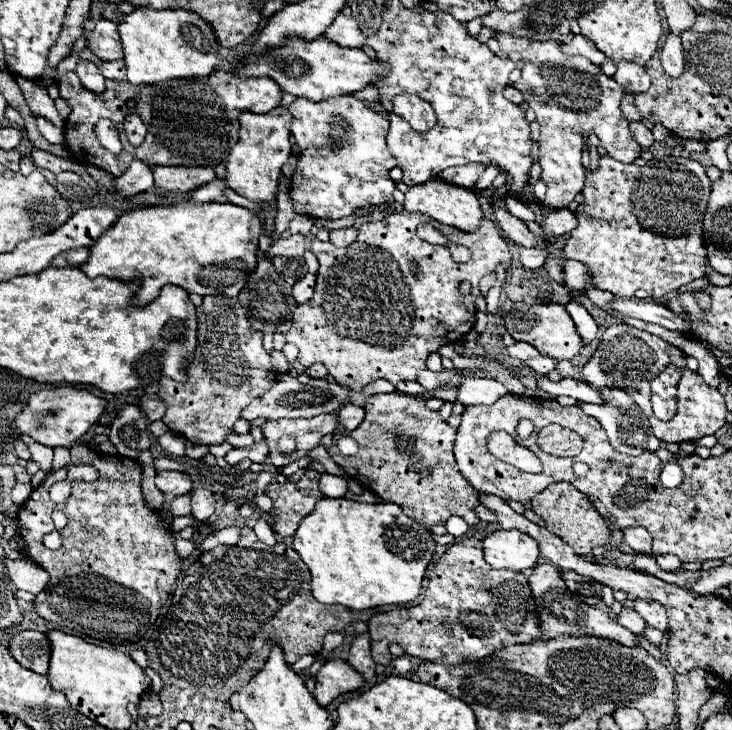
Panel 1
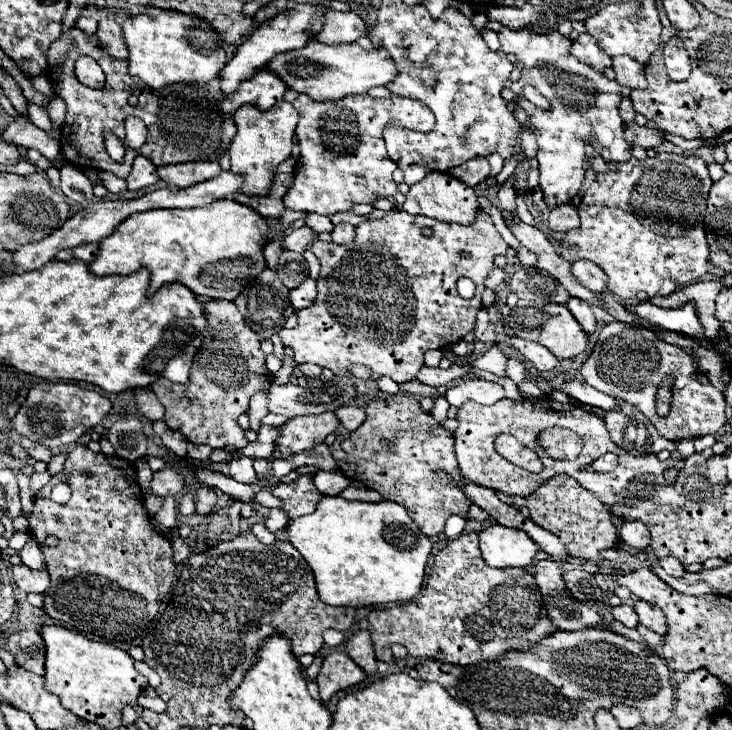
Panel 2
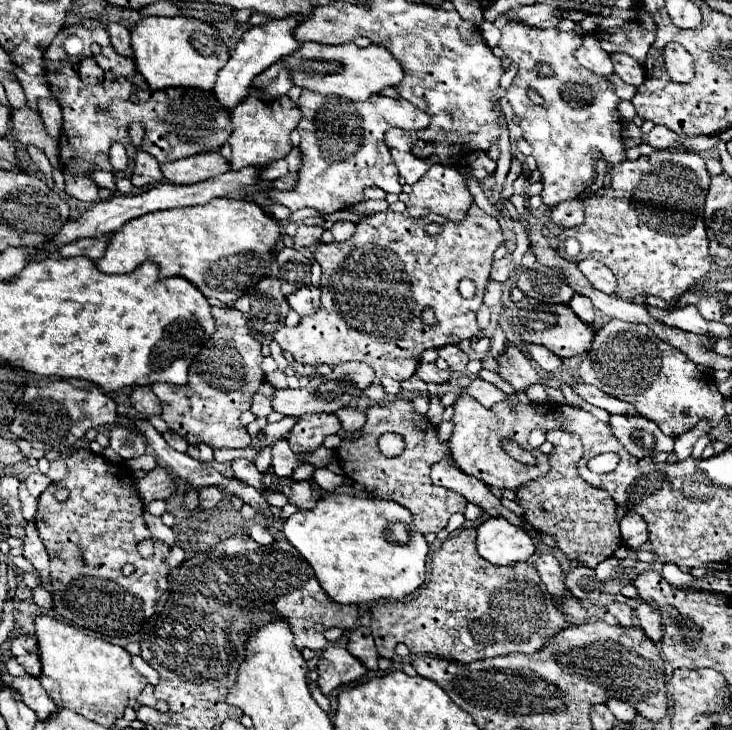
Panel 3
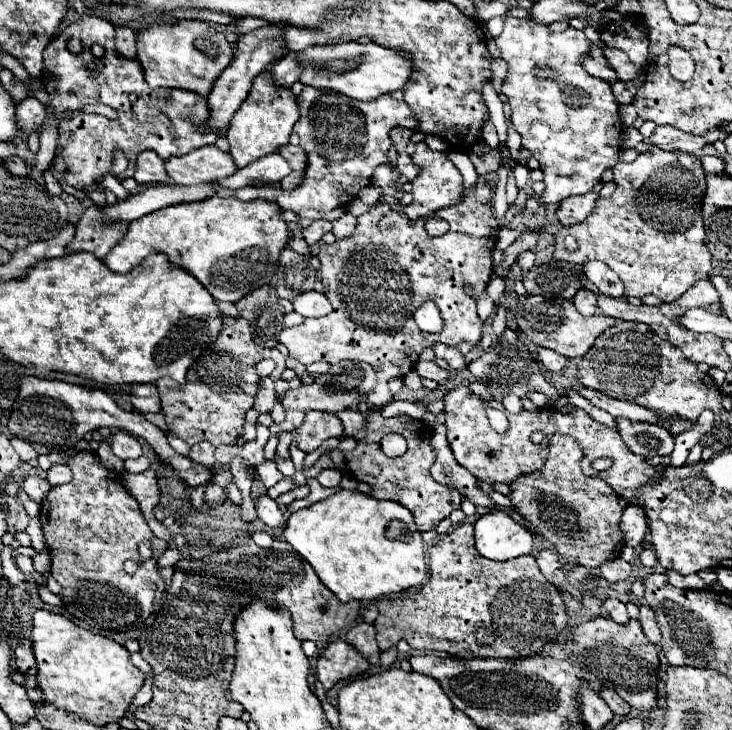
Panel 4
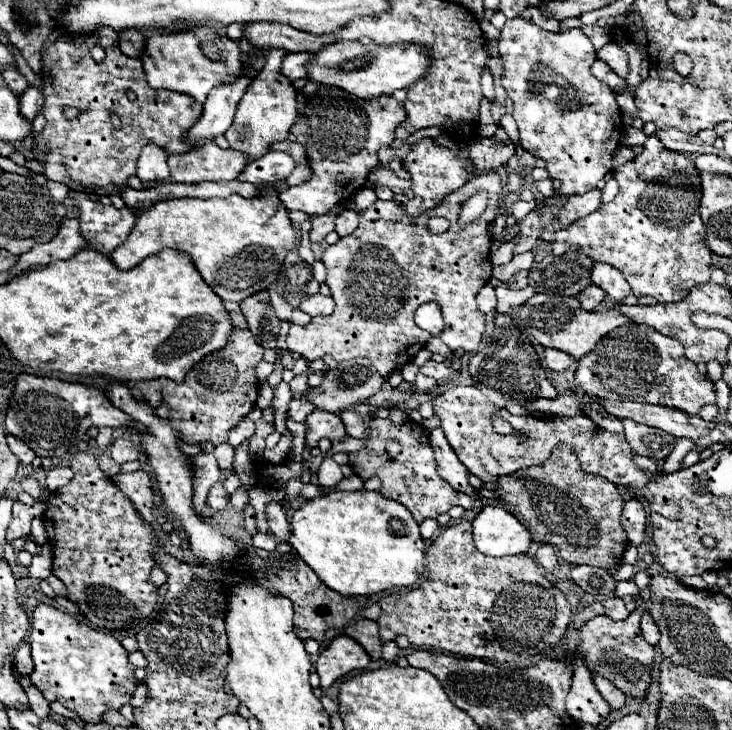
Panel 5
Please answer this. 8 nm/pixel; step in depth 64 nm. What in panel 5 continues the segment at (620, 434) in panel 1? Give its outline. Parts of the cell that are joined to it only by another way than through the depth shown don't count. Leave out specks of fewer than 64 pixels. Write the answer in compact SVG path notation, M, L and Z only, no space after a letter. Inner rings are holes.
M622 420L622 424L624 424L624 436L636 454L654 460L664 460L674 450L676 438L670 436L668 432L646 424L636 424L634 420Z

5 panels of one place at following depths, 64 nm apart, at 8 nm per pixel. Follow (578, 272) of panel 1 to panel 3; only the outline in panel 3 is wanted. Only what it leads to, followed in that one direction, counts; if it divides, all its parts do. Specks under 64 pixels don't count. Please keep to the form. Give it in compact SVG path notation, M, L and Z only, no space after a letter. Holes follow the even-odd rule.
M588 258L588 260L582 260L578 268L596 290L602 290L606 294L616 294L616 276L612 276L612 270L608 266L600 264L598 260Z

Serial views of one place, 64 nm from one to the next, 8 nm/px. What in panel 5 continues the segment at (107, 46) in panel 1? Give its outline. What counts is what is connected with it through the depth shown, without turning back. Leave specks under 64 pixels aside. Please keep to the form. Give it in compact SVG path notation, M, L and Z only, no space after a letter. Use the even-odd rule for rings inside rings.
M124 30L120 32L120 50L130 58L140 58L144 52L146 36L138 30Z

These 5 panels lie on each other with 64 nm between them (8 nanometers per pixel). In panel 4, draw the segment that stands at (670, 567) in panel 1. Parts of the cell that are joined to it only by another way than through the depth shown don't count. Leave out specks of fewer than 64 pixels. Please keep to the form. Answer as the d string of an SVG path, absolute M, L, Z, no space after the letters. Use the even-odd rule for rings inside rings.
M666 572L670 584L674 584L676 588L686 588L686 590L704 590L706 584L698 574L690 574L690 576L682 576L678 572Z

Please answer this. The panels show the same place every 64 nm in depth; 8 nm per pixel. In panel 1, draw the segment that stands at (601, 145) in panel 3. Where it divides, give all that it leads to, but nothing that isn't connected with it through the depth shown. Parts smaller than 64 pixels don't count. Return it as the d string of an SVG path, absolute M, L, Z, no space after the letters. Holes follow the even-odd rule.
M496 34L496 40L500 42L500 50L504 52L518 52L522 60L522 76L512 86L518 88L524 94L524 104L536 112L536 122L540 124L540 140L538 140L538 152L540 152L540 166L542 166L542 180L546 182L546 198L544 206L550 208L566 208L576 194L584 188L584 166L582 166L582 152L584 152L584 136L596 134L600 140L600 146L606 150L608 156L620 162L634 162L640 156L638 142L628 134L628 120L620 112L620 100L624 96L624 88L614 80L602 74L602 70L590 60L582 56L568 56L562 52L562 44L558 40L544 40L534 42L528 38L518 36L506 36Z

